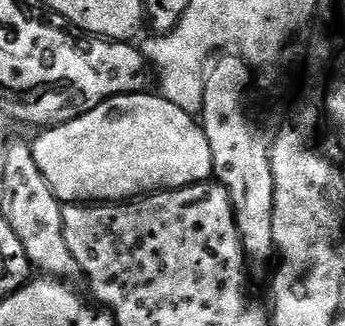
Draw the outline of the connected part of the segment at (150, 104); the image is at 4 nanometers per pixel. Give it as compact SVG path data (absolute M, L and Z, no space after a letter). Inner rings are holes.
M139 93L136 95L114 95L108 101L96 105L96 109L84 112L80 117L72 121L62 123L59 127L47 127L41 132L38 140L33 140L34 157L36 165L46 172L46 180L57 199L67 203L120 203L137 199L141 196L156 191L174 191L177 187L191 187L193 183L205 183L213 176L214 166L212 165L212 148L208 145L208 137L204 137L204 129L201 122L195 116L188 114L184 109L172 105L172 101L163 99L161 94ZM149 127L158 127L158 135L78 135L78 131L146 131Z

